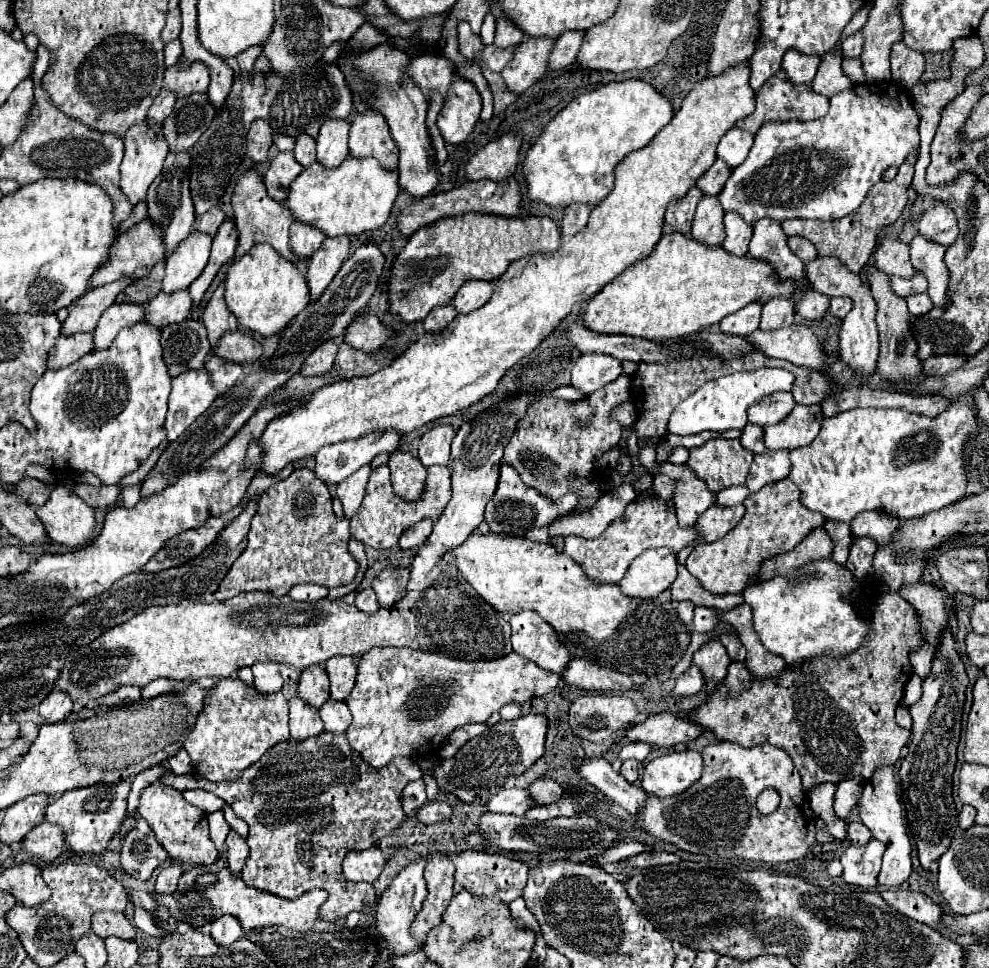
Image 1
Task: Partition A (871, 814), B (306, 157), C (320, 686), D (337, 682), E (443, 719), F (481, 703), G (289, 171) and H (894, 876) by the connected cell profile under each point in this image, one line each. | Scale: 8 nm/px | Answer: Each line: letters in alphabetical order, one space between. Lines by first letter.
A H
B
C
D
E F
G

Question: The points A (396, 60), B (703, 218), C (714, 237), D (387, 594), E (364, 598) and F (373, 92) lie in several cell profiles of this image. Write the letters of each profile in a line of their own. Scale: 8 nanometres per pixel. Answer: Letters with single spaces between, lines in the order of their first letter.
A F
B C
D
E

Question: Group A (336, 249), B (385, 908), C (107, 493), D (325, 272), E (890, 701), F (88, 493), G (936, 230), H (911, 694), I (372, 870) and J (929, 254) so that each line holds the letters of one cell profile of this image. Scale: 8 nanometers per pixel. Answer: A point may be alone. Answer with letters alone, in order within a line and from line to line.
A D
B
C F
E
G
H
I
J

